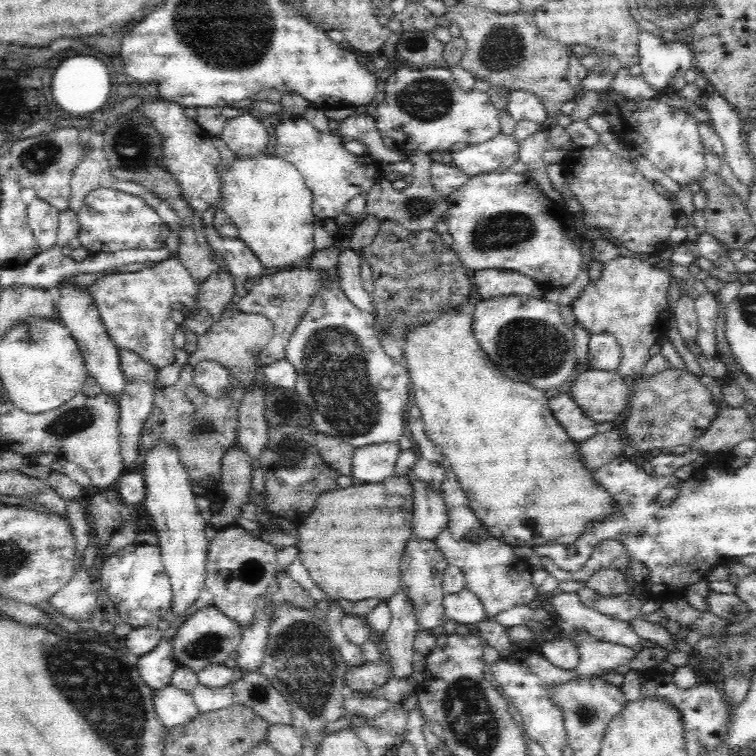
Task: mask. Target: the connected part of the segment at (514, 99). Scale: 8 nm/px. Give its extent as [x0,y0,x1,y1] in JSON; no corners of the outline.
[506,91,548,128]

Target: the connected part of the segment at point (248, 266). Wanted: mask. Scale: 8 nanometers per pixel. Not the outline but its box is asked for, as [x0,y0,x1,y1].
[205,224,263,296]

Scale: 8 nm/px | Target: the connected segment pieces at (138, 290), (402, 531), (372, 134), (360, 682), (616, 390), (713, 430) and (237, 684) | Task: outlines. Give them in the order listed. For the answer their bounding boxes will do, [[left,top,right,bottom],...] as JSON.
[[86,259,197,370],[298,474,414,602],[334,113,407,165],[345,657,391,694],[569,369,630,423],[688,407,752,455],[231,672,292,725]]

